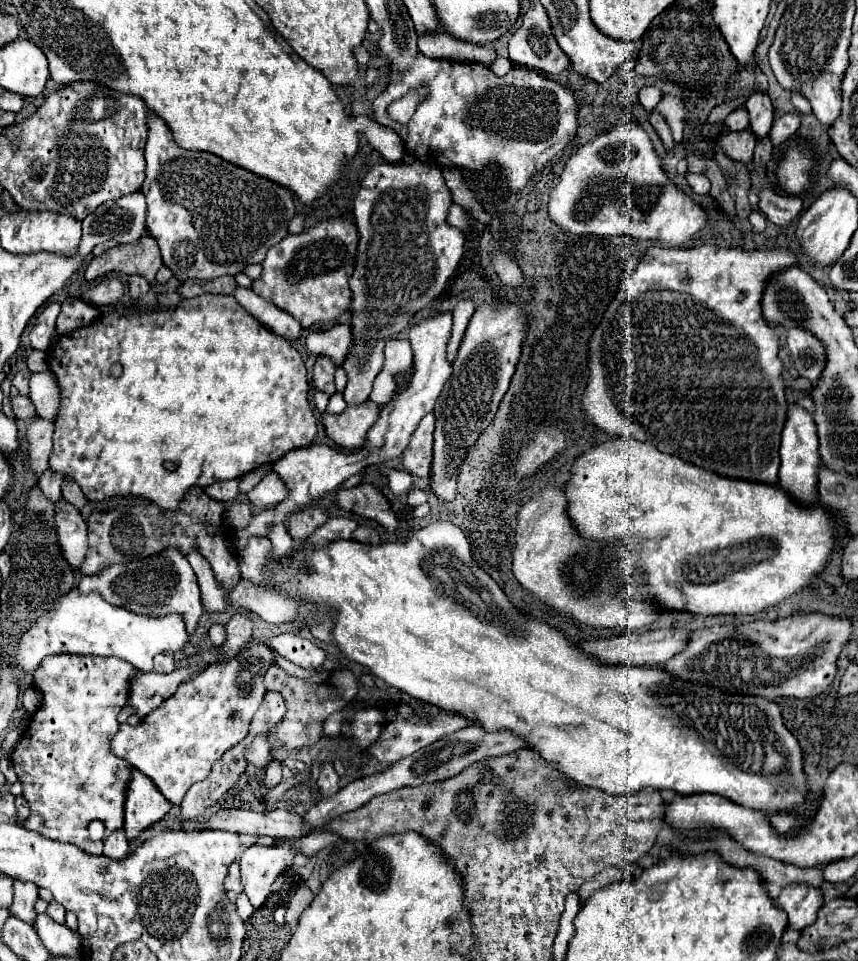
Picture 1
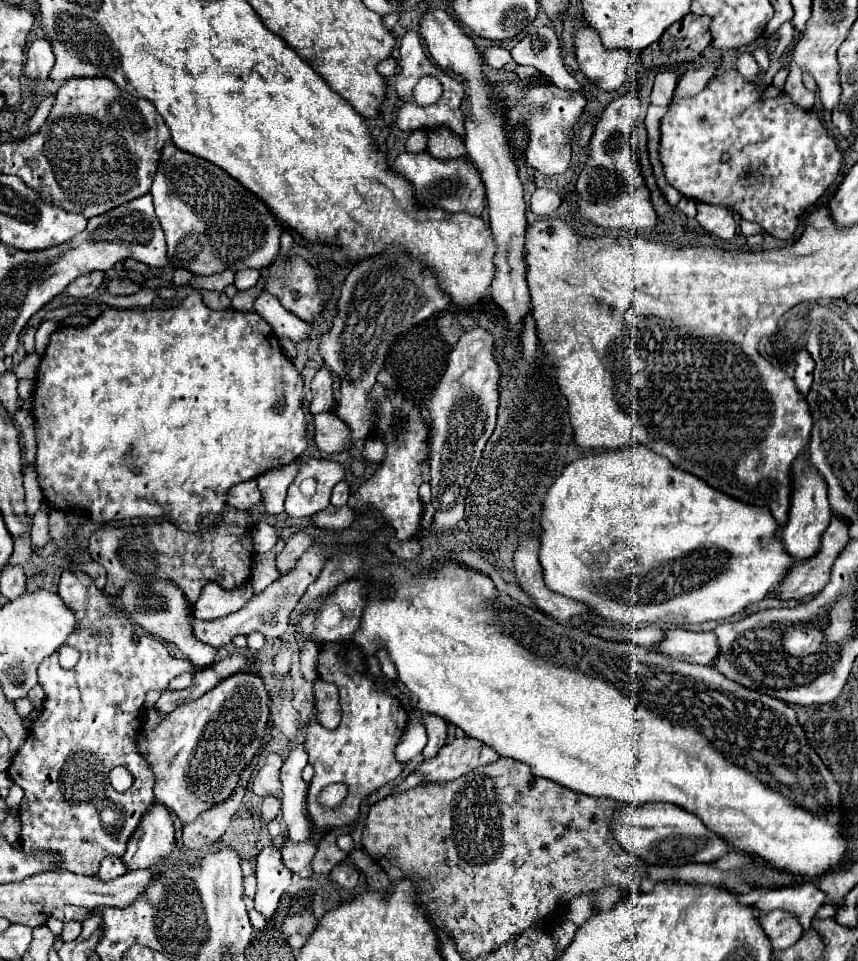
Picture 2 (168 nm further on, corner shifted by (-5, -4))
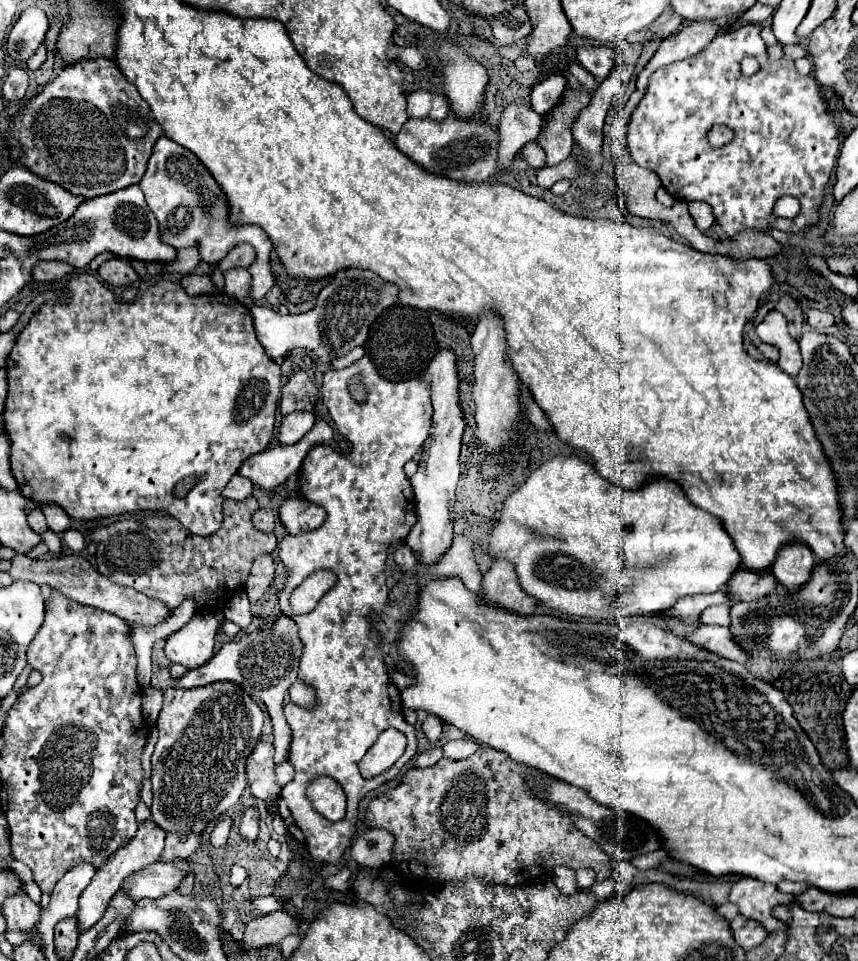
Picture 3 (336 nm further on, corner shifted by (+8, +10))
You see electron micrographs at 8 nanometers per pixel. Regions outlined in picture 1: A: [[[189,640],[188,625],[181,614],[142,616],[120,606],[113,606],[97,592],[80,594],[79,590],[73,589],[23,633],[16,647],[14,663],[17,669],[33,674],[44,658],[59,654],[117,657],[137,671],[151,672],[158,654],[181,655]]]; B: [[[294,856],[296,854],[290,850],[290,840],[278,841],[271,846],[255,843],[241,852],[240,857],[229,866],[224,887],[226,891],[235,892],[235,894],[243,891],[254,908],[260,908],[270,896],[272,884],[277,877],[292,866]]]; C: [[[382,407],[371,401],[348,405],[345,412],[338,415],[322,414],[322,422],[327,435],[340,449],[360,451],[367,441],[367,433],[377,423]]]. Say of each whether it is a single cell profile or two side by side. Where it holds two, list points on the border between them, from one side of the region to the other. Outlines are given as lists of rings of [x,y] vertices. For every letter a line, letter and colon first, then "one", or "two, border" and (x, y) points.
A: one
B: two, border (237, 860), (239, 875), (242, 890)
C: one

